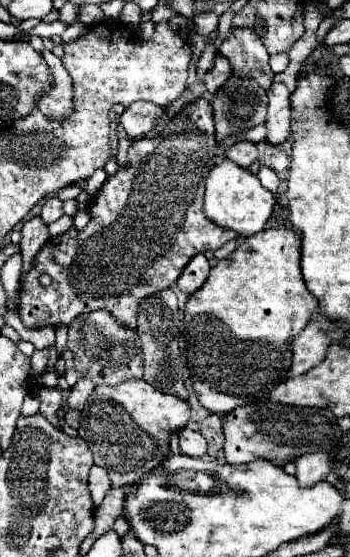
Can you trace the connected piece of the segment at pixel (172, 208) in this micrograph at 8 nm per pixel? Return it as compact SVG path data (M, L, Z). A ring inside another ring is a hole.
M203 97L191 105L185 105L185 109L167 121L163 131L155 137L133 141L127 151L127 165L121 165L115 175L109 175L103 187L91 197L87 207L91 221L85 231L69 229L64 235L53 237L53 241L37 253L31 269L23 273L19 317L25 321L25 327L39 329L45 325L55 327L57 323L71 325L79 313L107 309L121 325L135 329L141 297L155 295L157 291L173 285L193 255L207 249L219 249L227 241L235 239L235 233L211 223L201 209L207 173L215 165L215 149L213 109ZM41 275L51 277L49 287L39 283Z

